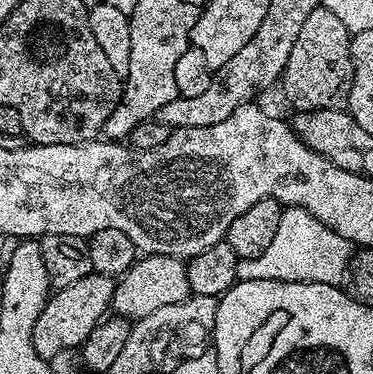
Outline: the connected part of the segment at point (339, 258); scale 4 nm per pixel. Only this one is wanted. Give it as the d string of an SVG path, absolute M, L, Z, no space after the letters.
M284 207L273 242L266 248L265 254L252 260L240 260L237 266L237 281L284 280L339 286L344 283L352 255L353 245L350 240L341 238L341 234L313 218L313 214L309 214L304 208Z

